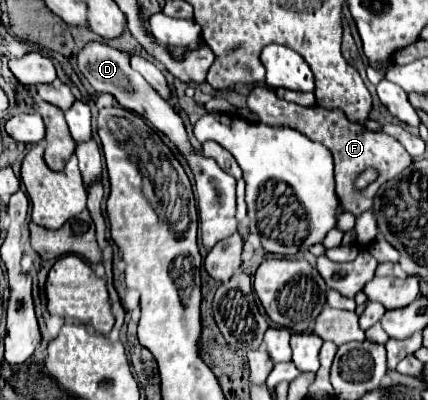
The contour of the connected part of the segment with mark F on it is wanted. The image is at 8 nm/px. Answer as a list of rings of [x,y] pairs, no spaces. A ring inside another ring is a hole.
[[[255,87],[247,95],[247,107],[259,117],[261,123],[299,129],[299,131],[303,131],[303,135],[325,145],[333,153],[333,159],[335,159],[335,193],[339,199],[339,207],[343,211],[351,211],[353,215],[359,215],[359,213],[371,209],[377,189],[385,181],[393,179],[405,167],[411,165],[411,155],[405,151],[405,147],[397,139],[393,139],[385,133],[379,135],[375,131],[369,131],[363,125],[349,123],[347,117],[343,115],[343,111],[327,111],[327,109],[317,107],[317,105],[315,107],[299,107],[295,103],[279,99],[275,95],[275,91],[269,87]],[[367,167],[375,167],[379,171],[379,179],[375,183],[371,183],[367,189],[355,191],[353,181]]]

